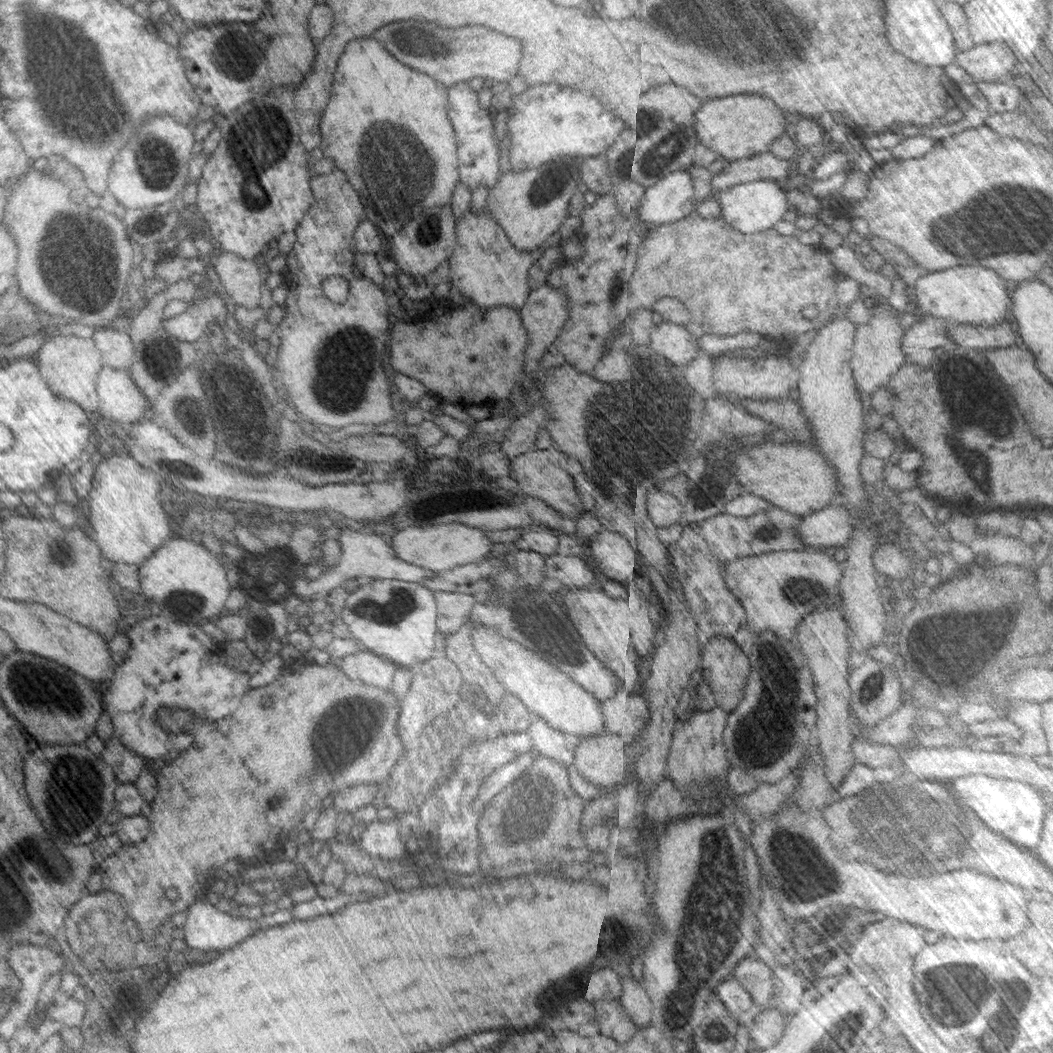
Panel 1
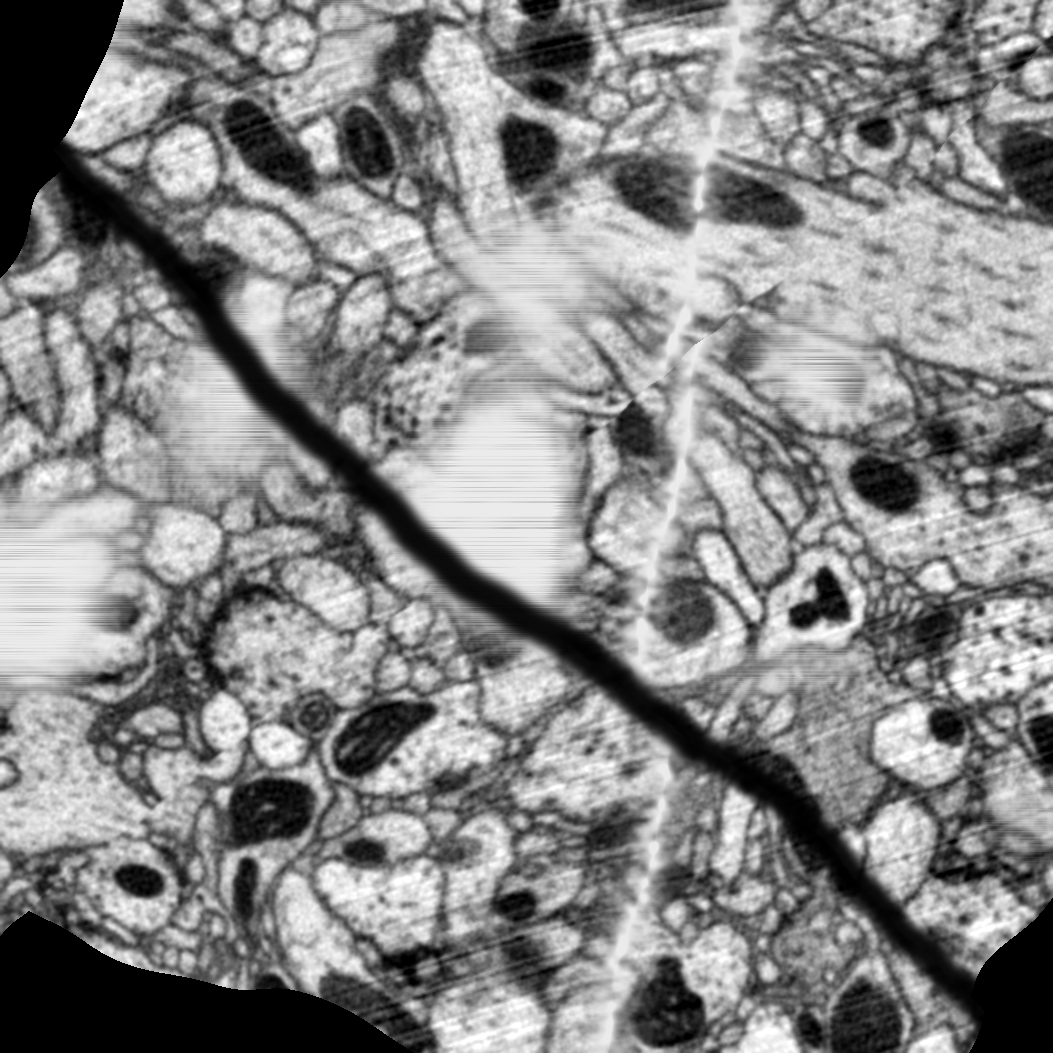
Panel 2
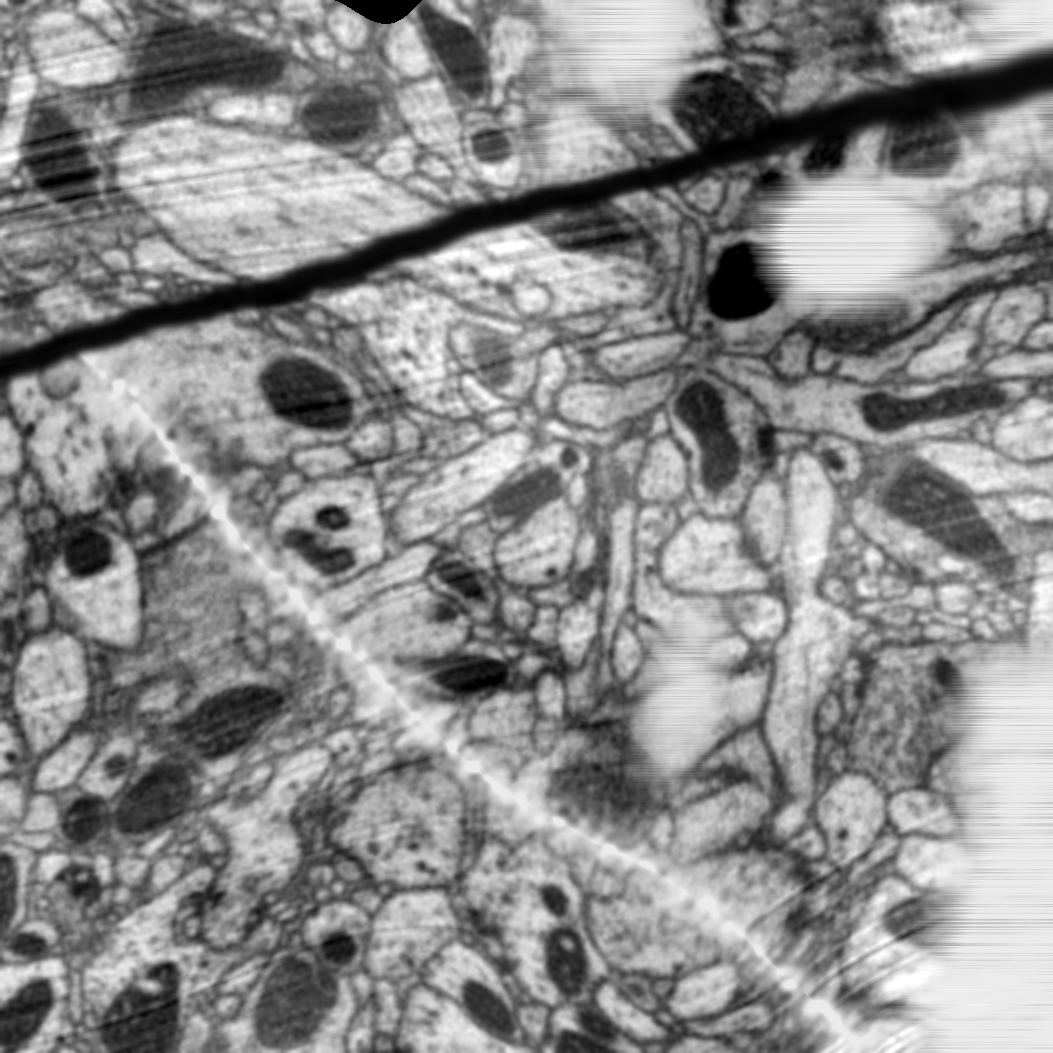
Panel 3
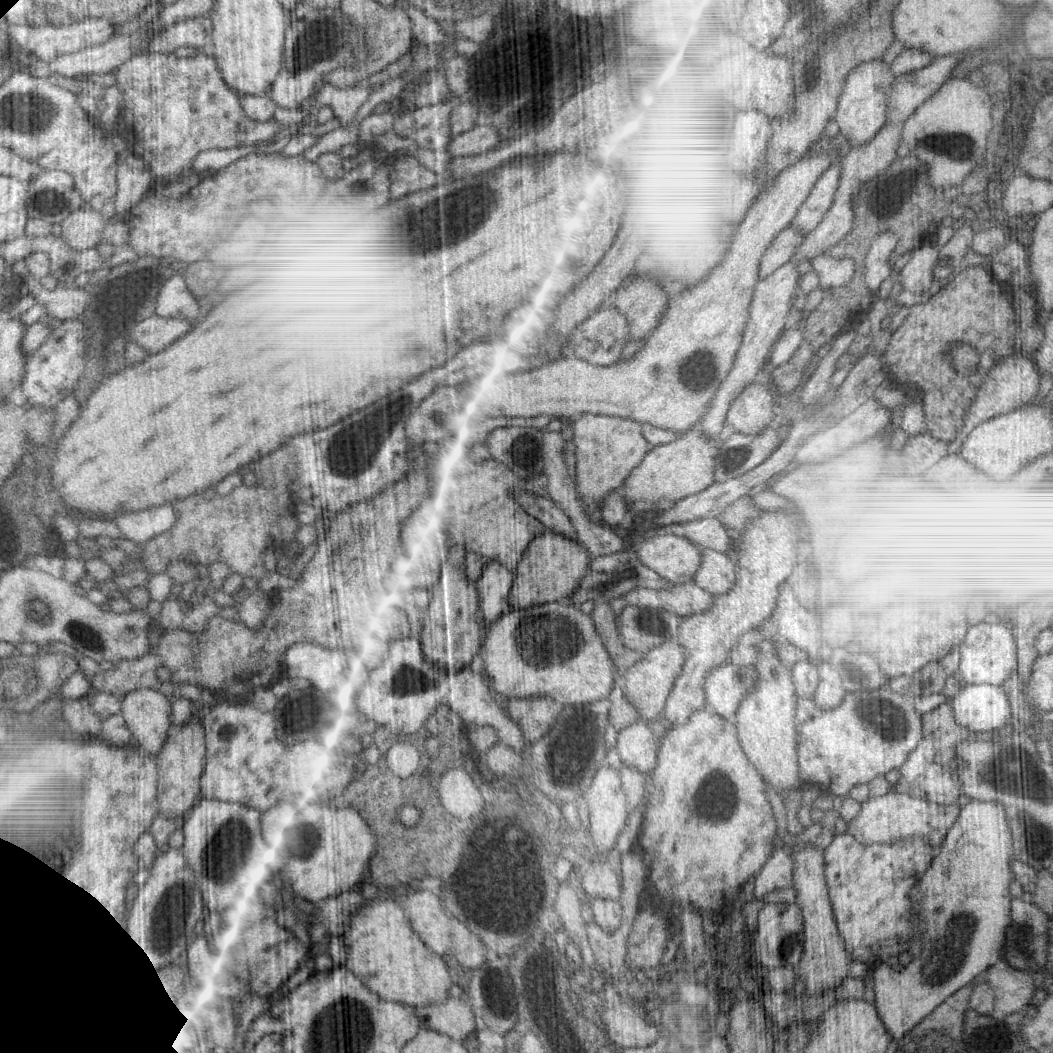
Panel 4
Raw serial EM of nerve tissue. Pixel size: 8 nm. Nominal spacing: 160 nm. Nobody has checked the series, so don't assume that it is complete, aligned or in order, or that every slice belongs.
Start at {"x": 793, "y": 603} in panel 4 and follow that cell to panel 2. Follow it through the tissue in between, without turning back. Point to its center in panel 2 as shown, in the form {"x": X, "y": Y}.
{"x": 442, "y": 639}

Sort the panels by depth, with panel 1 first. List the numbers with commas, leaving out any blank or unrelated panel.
1, 3, 2, 4

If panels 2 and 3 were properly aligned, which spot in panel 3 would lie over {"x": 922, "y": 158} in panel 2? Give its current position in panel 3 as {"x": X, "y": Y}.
{"x": 452, "y": 147}

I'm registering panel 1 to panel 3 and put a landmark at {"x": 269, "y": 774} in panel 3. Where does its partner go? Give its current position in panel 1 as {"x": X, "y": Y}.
{"x": 332, "y": 399}

